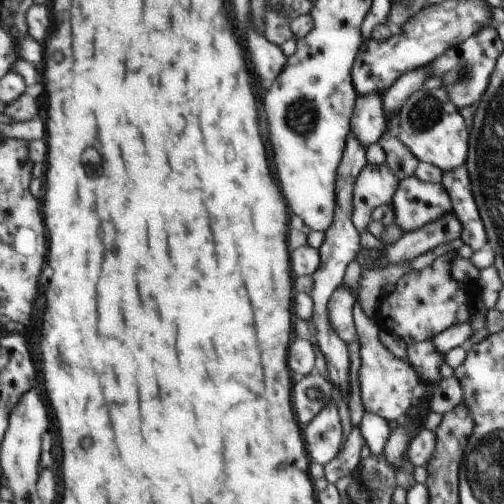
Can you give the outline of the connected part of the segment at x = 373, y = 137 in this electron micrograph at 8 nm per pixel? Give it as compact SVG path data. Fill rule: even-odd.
M369 93L357 97L355 102L350 129L364 148L377 143L387 130L382 98L381 93Z

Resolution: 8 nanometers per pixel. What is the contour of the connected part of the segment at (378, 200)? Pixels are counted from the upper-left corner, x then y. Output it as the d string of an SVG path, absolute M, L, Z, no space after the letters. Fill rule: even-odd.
M386 163L366 165L359 171L352 186L351 216L358 234L365 231L371 210L389 204L395 196L396 175Z

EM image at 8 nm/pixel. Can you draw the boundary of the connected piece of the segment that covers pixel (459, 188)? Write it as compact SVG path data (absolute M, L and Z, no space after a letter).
M463 164L457 169L451 169L440 183L451 198L452 214L460 222L460 239L471 250L479 250L485 240L489 242L489 226L485 226L485 218L481 218L481 210L476 207L477 194L472 194L473 174L468 174Z

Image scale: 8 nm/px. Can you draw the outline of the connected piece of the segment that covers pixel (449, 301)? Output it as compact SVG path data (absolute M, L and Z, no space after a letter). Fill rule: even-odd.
M455 251L438 256L419 272L405 272L394 282L392 292L384 294L378 304L376 322L380 328L395 334L407 345L431 341L442 330L469 320L469 284L455 282L449 274Z

